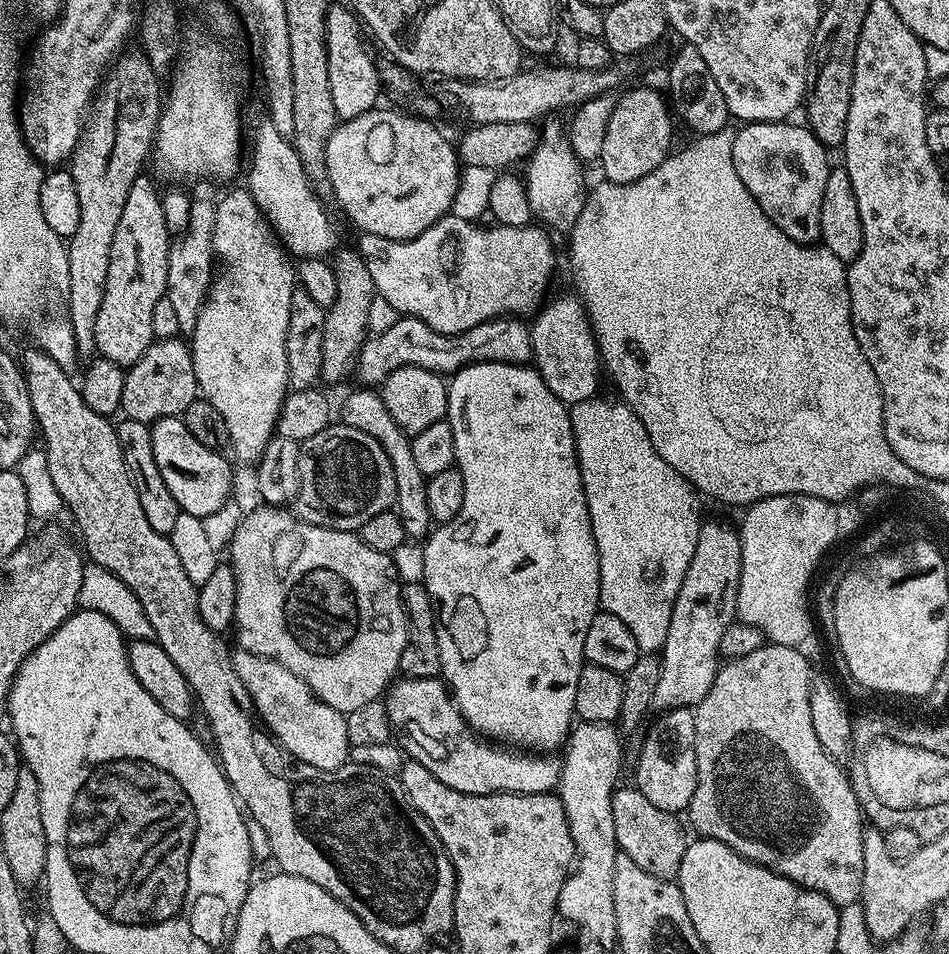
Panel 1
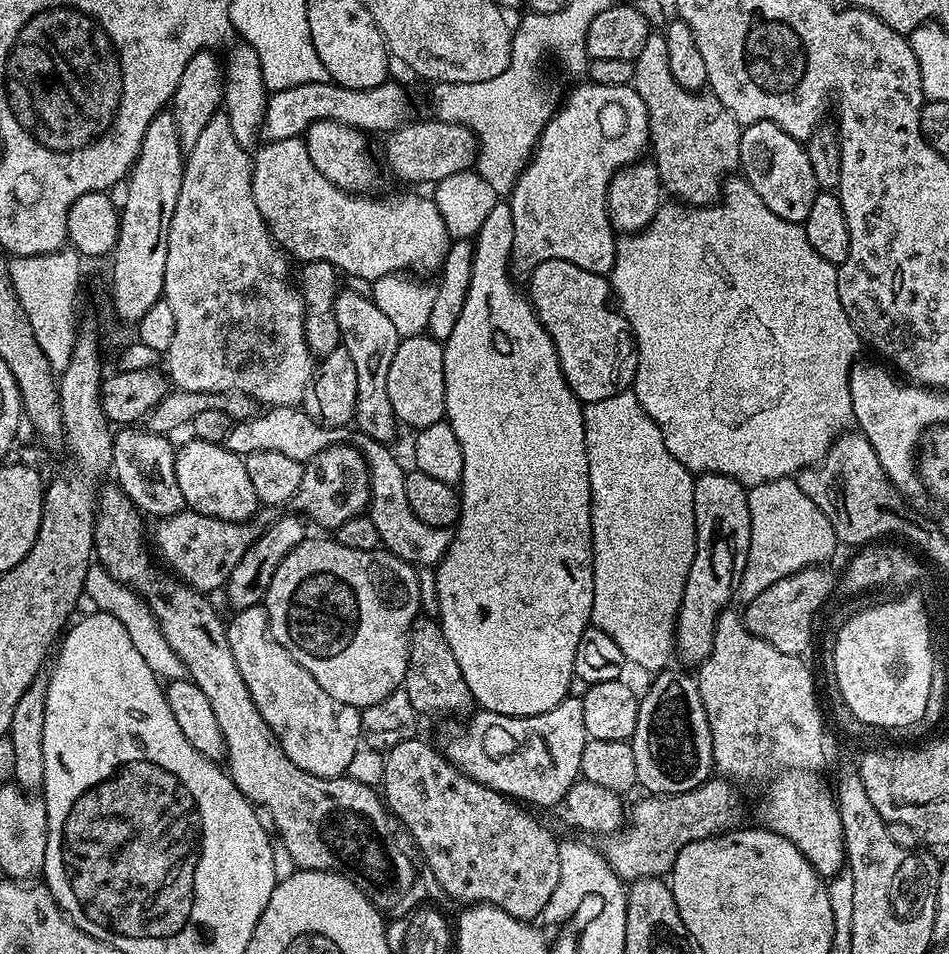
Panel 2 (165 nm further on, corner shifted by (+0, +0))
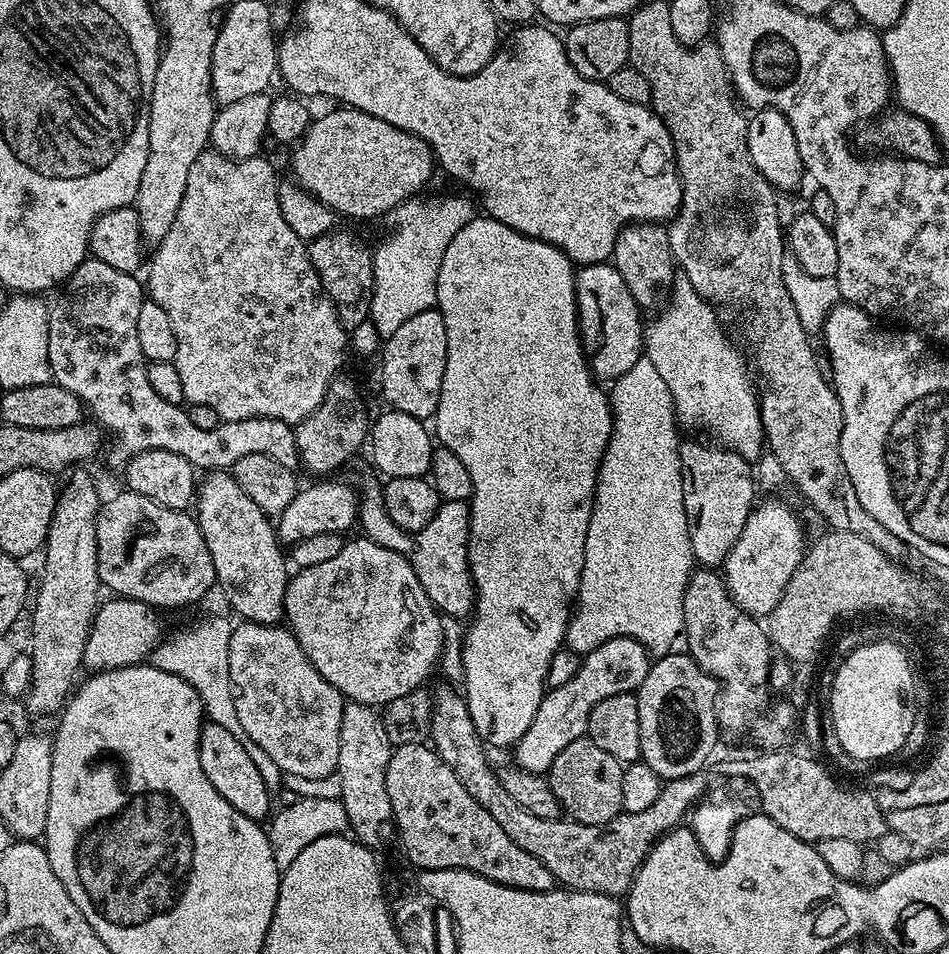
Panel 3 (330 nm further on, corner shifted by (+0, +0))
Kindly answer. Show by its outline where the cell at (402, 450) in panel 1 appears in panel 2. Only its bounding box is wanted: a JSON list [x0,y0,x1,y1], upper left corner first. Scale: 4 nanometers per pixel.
[334,288,402,442]

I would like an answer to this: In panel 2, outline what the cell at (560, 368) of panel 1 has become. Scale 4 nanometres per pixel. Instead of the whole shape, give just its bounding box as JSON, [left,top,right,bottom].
[526,260,636,405]

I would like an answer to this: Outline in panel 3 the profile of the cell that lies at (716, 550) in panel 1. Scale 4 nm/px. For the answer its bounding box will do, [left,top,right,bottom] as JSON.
[681,439,758,570]

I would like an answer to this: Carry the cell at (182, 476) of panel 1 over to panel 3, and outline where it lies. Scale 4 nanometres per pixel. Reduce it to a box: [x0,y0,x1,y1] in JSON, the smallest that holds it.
[194,470,290,624]

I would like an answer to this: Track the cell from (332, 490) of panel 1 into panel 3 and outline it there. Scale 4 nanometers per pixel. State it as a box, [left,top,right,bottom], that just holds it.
[98,491,217,610]

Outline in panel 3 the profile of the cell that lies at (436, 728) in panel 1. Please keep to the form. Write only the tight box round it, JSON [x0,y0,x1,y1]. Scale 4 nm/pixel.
[515,638,650,773]

